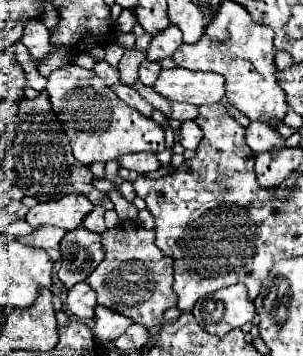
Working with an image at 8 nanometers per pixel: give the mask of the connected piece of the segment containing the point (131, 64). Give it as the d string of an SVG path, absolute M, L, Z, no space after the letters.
M128 49L124 53L124 57L120 59L118 63L118 71L120 71L120 83L122 85L130 85L134 87L134 83L138 81L138 67L144 59L144 51L134 51L134 49Z

